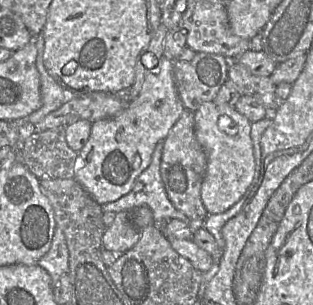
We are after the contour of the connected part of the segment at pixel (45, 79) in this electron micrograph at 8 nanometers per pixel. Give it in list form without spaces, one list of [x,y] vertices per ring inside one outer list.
[[[43,30],[41,34],[34,36],[35,44],[37,48],[37,58],[36,58],[36,67],[40,74],[40,93],[41,93],[41,106],[30,114],[25,121],[30,122],[35,125],[39,121],[41,121],[46,115],[58,109],[64,102],[66,102],[72,93],[67,91],[64,87],[62,87],[46,70],[43,61],[43,52],[44,52],[44,37]]]

